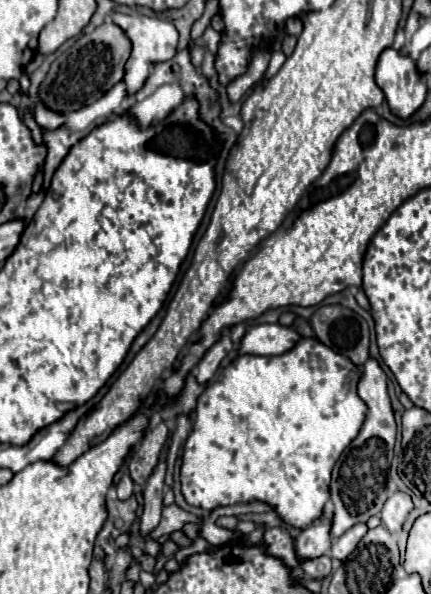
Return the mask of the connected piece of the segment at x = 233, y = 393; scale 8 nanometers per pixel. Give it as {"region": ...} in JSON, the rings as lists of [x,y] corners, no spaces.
{"region":[[[302,337],[290,351],[276,357],[238,355],[198,397],[194,427],[182,453],[184,499],[206,511],[258,499],[270,503],[286,525],[304,529],[314,523],[330,499],[328,487],[334,463],[366,419],[368,407],[358,397],[360,377],[362,371],[350,359],[312,337]]]}

